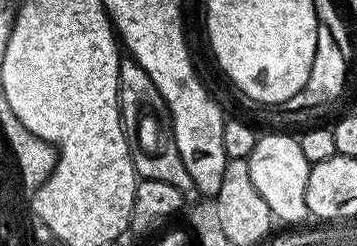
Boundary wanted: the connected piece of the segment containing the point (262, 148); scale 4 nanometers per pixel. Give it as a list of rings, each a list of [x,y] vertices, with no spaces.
[[[274,132],[271,136],[259,135],[256,142],[256,150],[250,155],[250,169],[252,170],[252,182],[264,202],[272,210],[275,221],[288,226],[298,226],[302,219],[310,216],[308,202],[306,201],[306,187],[308,186],[308,174],[311,164],[308,158],[304,158],[304,150],[300,150],[297,139],[292,135],[285,136],[282,132]]]

